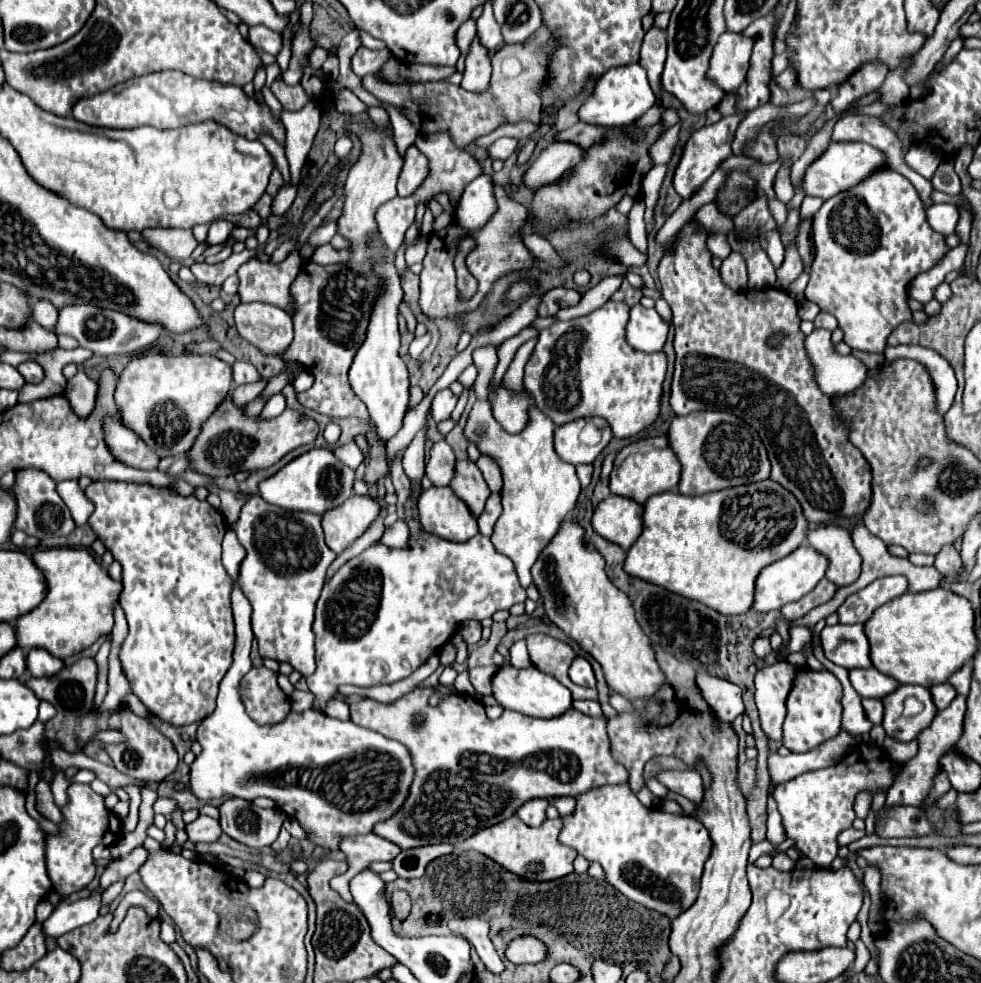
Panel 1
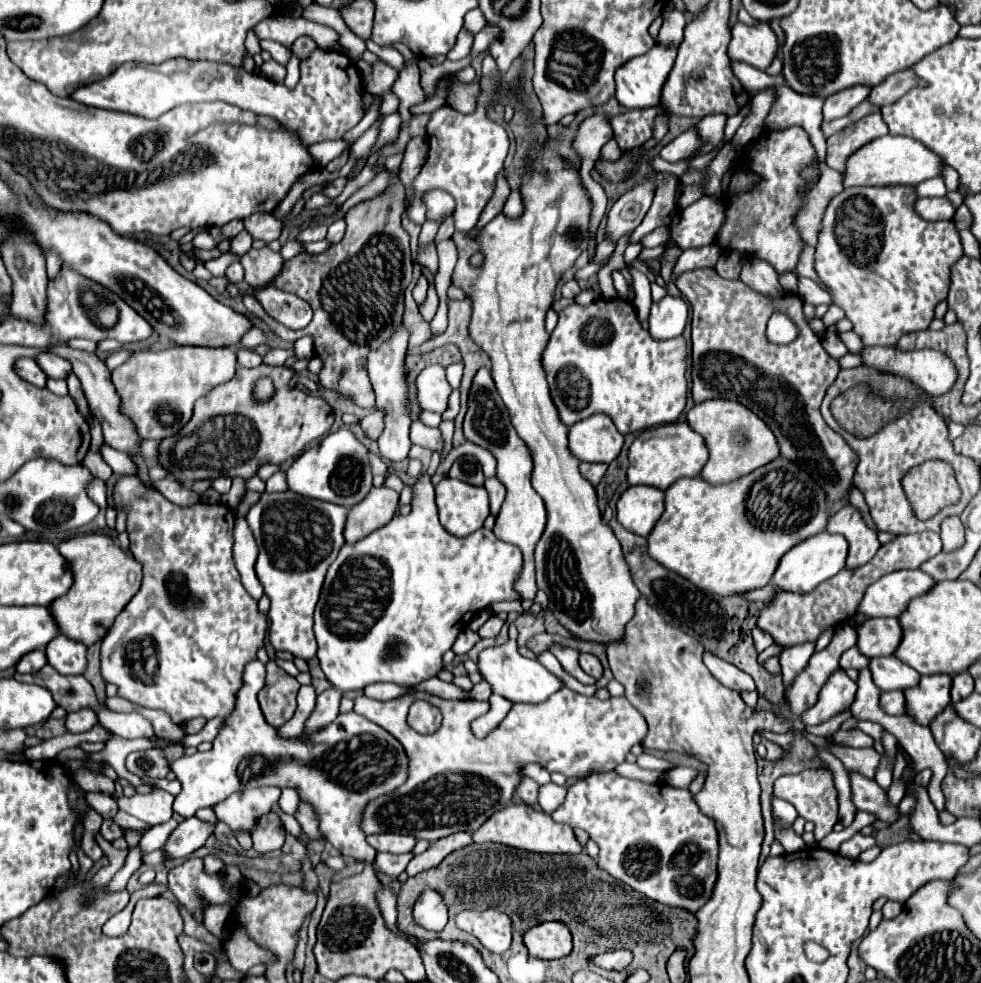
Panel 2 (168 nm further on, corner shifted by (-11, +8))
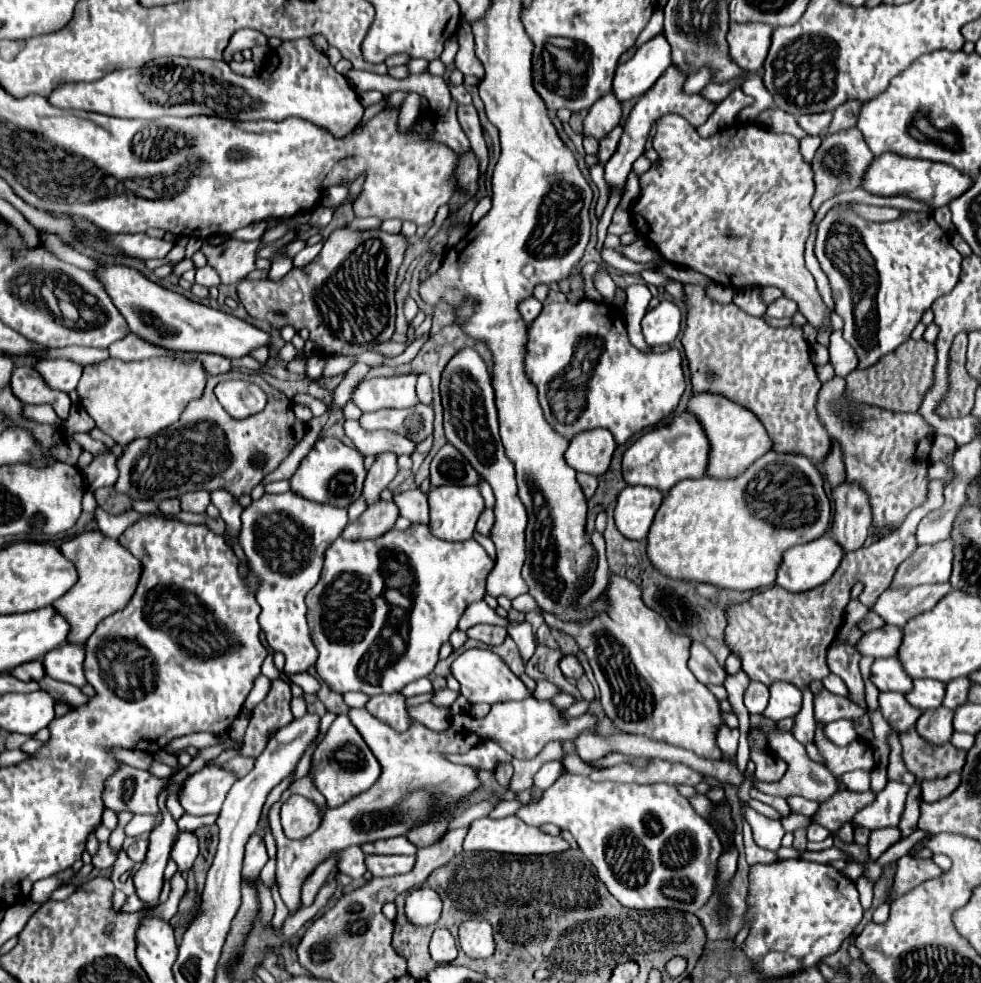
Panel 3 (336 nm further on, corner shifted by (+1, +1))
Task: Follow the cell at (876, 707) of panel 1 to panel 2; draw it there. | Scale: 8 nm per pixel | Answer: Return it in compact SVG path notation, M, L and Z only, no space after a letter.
M882 692L880 708L886 714L904 714L904 694L902 692Z

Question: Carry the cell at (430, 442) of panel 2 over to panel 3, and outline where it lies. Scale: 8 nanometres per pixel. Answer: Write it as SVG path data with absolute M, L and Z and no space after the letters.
M346 421L344 423L346 437L356 445L356 449L364 455L380 455L380 453L414 453L416 443L410 441L404 435L392 433L392 431L366 431L358 421Z

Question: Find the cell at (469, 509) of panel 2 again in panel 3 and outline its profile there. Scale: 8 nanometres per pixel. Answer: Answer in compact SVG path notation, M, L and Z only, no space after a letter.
M476 485L434 487L428 493L428 501L430 501L430 531L438 539L446 541L470 539L476 521L484 511L484 499Z

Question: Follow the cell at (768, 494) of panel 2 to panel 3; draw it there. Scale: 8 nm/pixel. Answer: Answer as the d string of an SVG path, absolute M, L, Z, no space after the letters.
M768 451L738 477L720 481L704 475L700 479L680 481L672 487L664 495L648 533L648 557L652 557L660 573L668 573L668 577L680 577L692 583L712 583L738 591L760 589L774 585L786 549L822 537L828 525L830 501L822 487L822 475L812 461L798 453Z

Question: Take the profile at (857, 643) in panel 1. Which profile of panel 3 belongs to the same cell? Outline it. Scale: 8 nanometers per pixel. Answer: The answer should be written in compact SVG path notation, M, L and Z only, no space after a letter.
M884 625L884 629L876 629L872 633L866 633L856 649L864 655L872 657L894 657L898 655L898 649L902 645L902 629L896 625Z

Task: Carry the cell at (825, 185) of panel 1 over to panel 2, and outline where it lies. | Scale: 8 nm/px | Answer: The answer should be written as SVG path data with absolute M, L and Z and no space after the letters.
M880 136L858 148L842 172L842 184L848 186L884 186L884 184L920 184L928 178L940 176L942 160L908 136Z

